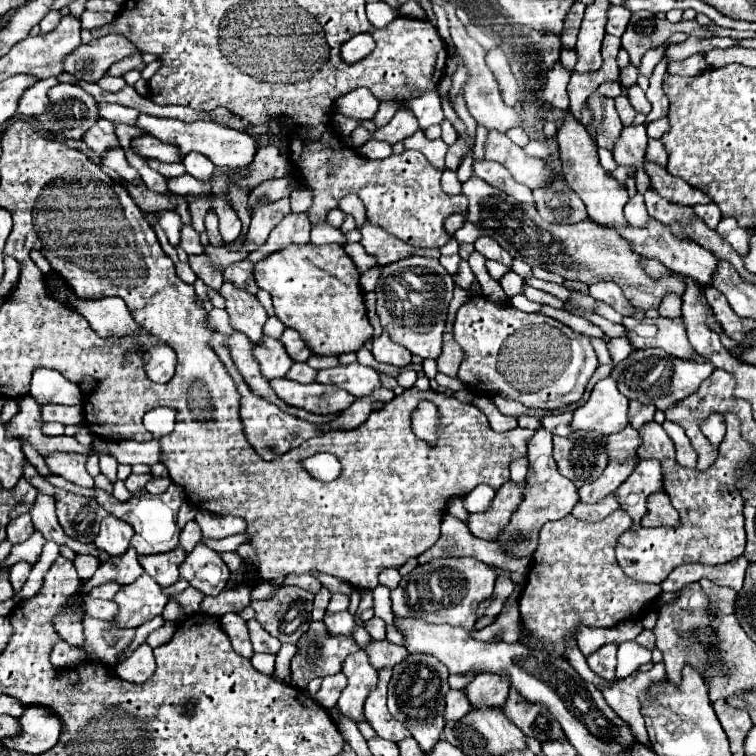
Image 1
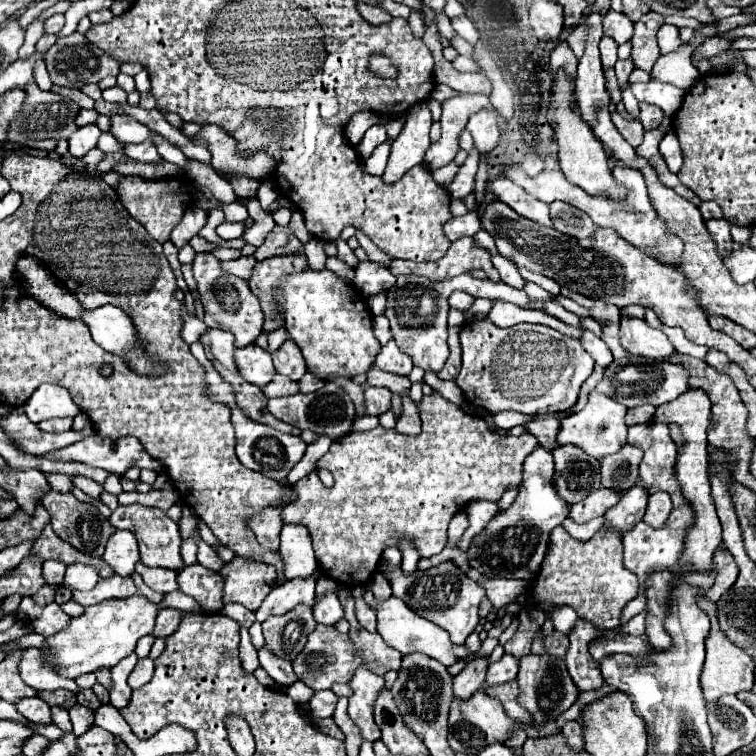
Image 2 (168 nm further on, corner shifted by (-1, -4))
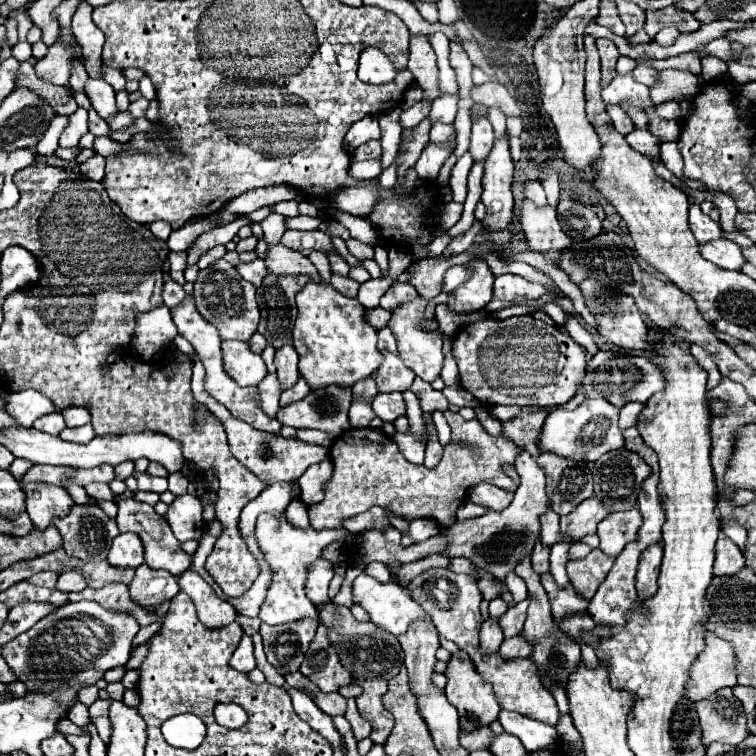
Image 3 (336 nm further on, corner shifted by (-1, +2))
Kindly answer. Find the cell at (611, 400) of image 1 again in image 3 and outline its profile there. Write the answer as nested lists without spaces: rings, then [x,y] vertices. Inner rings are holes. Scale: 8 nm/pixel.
[[[603,397],[585,399],[575,411],[555,409],[549,413],[547,423],[543,425],[543,435],[539,439],[543,451],[555,451],[557,455],[575,459],[575,461],[597,461],[603,453],[625,447],[623,431],[617,425],[619,407],[613,407]]]

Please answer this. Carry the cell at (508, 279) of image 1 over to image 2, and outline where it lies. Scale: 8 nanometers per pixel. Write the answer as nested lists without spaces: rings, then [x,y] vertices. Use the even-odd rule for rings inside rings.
[[[461,237],[453,241],[449,253],[435,263],[433,261],[417,263],[403,259],[393,259],[391,263],[391,273],[395,275],[423,275],[431,281],[445,281],[471,269],[483,269],[487,273],[487,279],[495,283],[501,281],[497,269],[491,265],[491,253],[487,249],[481,249],[473,241],[473,237]]]

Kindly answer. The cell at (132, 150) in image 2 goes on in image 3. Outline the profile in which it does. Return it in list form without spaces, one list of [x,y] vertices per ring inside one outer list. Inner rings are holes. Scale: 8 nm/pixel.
[[[89,109],[89,131],[97,137],[111,137],[111,129],[105,119],[99,119],[95,109]]]

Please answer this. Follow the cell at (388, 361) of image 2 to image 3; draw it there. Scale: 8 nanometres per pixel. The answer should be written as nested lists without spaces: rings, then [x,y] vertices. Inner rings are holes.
[[[383,351],[385,361],[381,363],[381,367],[375,373],[379,391],[383,393],[391,393],[391,391],[405,391],[411,387],[415,373],[411,369],[407,369],[407,365],[403,363],[403,359],[391,351]]]

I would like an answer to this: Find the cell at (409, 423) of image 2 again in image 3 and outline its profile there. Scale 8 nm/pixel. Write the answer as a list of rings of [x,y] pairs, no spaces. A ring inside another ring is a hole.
[[[413,431],[397,433],[397,435],[393,435],[393,441],[399,445],[399,449],[401,449],[401,453],[405,455],[407,461],[419,463],[419,465],[423,463],[423,459],[425,459],[425,443],[419,441]]]

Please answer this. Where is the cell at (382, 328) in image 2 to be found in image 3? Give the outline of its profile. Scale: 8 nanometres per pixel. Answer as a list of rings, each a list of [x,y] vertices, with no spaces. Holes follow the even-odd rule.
[[[381,327],[377,333],[379,333],[377,347],[379,349],[389,349],[389,351],[395,351],[397,353],[397,345],[395,345],[395,337],[393,337],[391,329],[389,327]]]

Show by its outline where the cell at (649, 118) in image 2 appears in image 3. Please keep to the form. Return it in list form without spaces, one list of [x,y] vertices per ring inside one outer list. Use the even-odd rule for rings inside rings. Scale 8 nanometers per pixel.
[[[651,117],[649,119],[649,131],[655,133],[661,141],[677,141],[681,127],[677,121],[665,121],[659,117]]]

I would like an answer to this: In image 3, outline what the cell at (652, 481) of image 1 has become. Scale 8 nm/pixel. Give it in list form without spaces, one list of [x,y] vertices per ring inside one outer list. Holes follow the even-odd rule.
[[[637,507],[629,509],[629,511],[617,511],[617,513],[609,513],[597,527],[597,535],[601,539],[601,549],[607,555],[617,557],[619,551],[623,551],[623,547],[629,541],[635,541],[635,535],[641,527],[643,519]]]

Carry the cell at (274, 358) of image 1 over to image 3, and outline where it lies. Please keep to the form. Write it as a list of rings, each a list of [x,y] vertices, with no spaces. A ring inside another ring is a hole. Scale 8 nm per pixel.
[[[223,341],[223,365],[225,371],[241,385],[257,385],[265,375],[267,367],[261,355],[251,351],[245,341]]]

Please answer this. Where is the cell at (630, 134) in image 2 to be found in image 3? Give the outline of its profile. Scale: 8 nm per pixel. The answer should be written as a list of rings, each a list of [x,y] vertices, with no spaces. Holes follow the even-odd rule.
[[[633,129],[631,133],[625,135],[625,139],[635,151],[639,151],[643,155],[657,155],[659,153],[657,137],[649,129]]]

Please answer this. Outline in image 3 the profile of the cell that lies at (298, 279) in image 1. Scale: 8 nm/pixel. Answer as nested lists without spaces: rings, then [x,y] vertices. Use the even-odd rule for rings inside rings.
[[[309,281],[297,295],[293,345],[299,353],[299,373],[311,389],[331,383],[353,385],[373,375],[383,363],[383,355],[377,349],[377,331],[365,319],[365,307],[323,281]]]

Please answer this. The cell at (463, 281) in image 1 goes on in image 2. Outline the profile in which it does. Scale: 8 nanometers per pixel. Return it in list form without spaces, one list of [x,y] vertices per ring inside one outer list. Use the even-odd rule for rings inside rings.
[[[453,291],[447,301],[453,309],[459,309],[459,311],[465,311],[467,307],[473,305],[473,297],[469,293],[463,293],[463,291]]]

